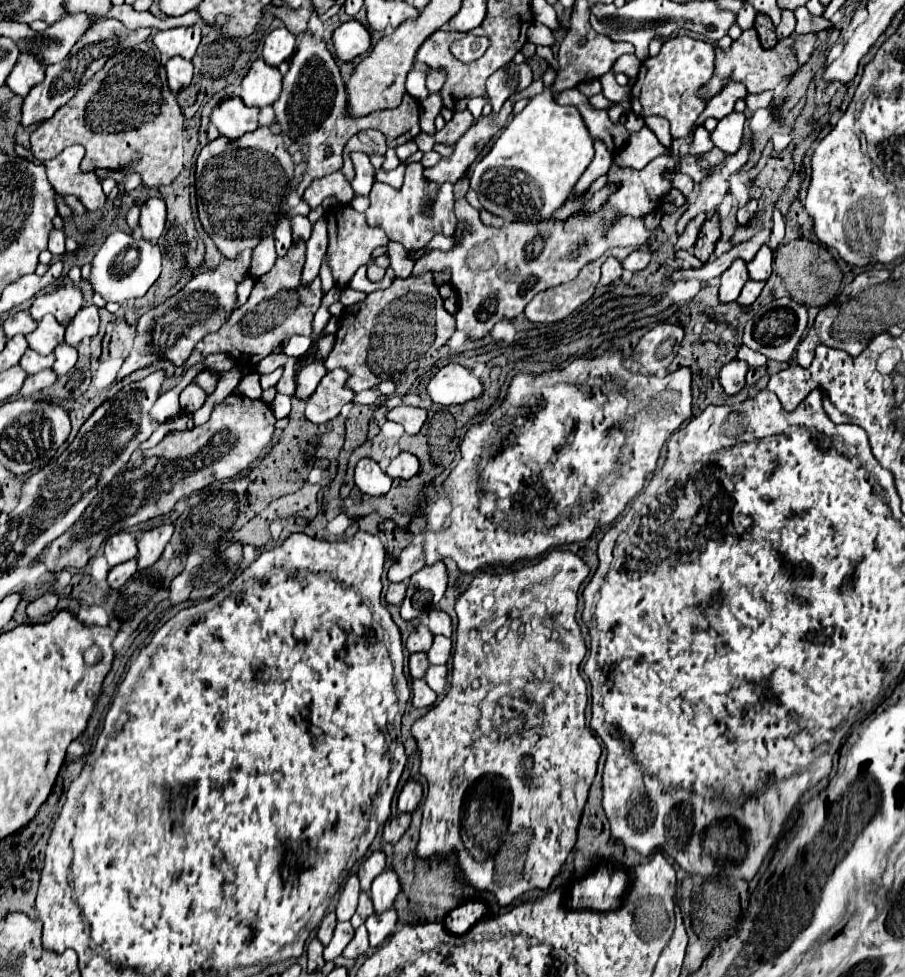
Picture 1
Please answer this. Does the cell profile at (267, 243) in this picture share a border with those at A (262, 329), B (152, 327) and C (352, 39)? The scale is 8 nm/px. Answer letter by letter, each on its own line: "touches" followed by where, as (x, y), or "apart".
A: touches (269, 269)
B: touches (250, 262)
C: apart

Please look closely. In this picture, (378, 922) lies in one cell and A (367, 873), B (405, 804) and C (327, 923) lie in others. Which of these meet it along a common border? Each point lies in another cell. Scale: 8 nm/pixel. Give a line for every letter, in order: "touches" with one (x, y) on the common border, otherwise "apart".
A: apart
B: apart
C: apart

